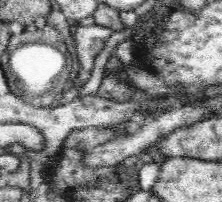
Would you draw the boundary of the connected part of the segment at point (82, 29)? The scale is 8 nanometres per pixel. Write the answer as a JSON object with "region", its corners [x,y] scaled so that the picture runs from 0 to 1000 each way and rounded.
{"region":[[[333,124],[329,178],[351,233],[347,287],[360,292],[360,381],[342,391],[333,426],[387,411],[405,381],[432,272],[459,252],[473,208],[486,203],[486,183],[505,163],[514,149],[455,124]]]}

